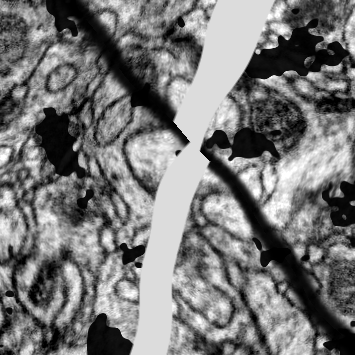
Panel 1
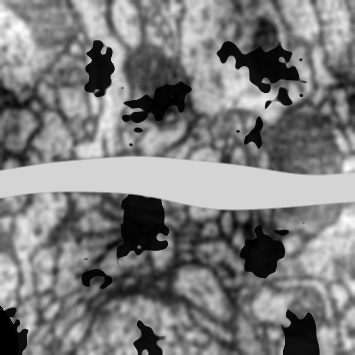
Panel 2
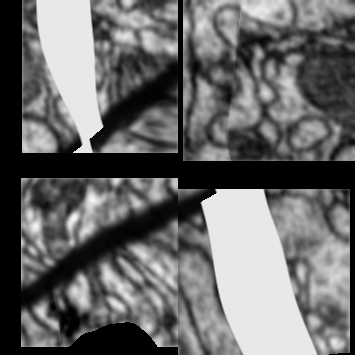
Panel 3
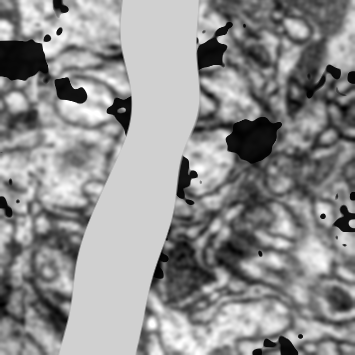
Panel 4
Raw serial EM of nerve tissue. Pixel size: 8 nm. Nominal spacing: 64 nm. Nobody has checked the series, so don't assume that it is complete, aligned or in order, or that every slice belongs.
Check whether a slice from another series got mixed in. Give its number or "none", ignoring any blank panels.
2

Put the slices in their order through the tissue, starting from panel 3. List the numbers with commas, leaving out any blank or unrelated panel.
3, 1, 4

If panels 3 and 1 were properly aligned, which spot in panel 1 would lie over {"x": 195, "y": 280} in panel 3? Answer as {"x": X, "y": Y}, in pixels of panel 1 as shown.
{"x": 255, "y": 289}

